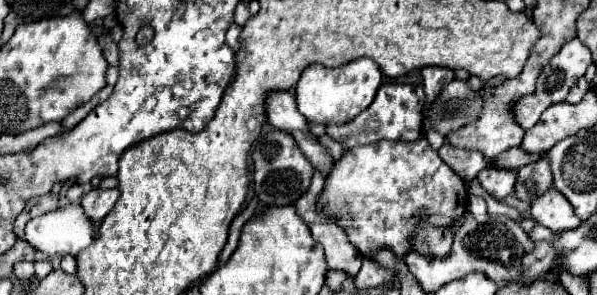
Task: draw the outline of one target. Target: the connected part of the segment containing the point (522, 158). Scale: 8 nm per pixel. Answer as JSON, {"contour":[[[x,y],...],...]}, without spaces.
{"contour":[[[513,146],[513,150],[509,150],[509,154],[505,154],[505,158],[501,158],[501,166],[499,168],[509,168],[509,170],[517,170],[529,162],[535,162],[539,158],[543,158],[547,154],[529,154],[525,152],[521,146]]]}

